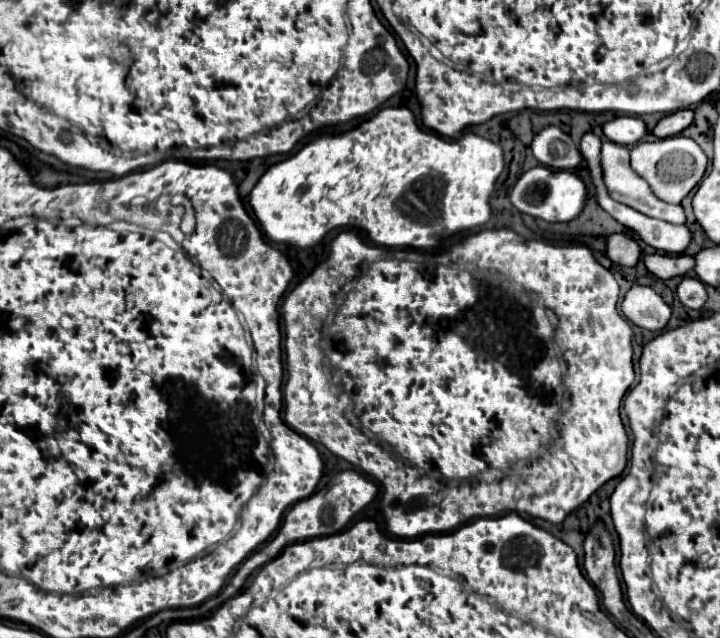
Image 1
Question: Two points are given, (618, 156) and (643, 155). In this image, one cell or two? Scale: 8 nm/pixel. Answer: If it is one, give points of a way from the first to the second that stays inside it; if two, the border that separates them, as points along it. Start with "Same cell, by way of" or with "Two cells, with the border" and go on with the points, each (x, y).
Two cells, with the border (630, 147), (632, 169), (634, 169), (635, 174), (640, 175), (642, 179), (648, 182), (654, 195), (669, 204), (682, 204)

